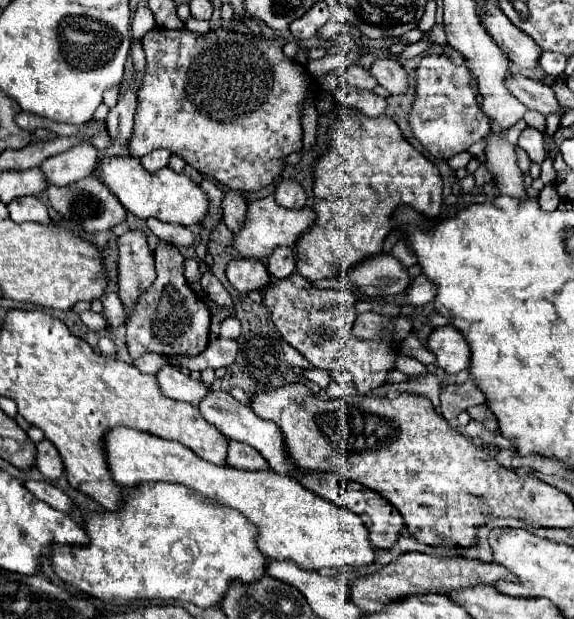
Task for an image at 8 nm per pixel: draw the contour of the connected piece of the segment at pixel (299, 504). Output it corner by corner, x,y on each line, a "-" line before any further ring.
113,427
107,431
103,435
103,451
111,477
121,487
135,487
145,481
169,481
237,509
257,527
257,547
269,559
291,559
309,571
373,563
373,547
361,517
317,497
289,475
281,475
273,469
247,471
229,465
213,465
199,459
179,441
165,441
131,427

